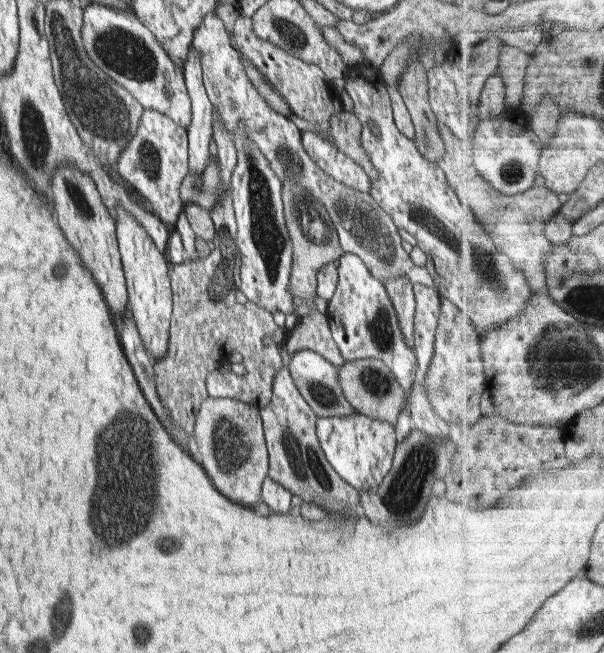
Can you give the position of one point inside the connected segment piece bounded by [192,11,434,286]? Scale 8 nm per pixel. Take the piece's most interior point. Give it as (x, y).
(365, 229)

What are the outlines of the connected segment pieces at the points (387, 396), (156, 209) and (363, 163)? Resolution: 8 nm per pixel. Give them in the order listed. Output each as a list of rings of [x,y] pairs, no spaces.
[[[373,358],[348,360],[339,367],[338,378],[342,396],[355,408],[356,412],[370,419],[387,420],[396,426],[399,412],[406,407],[408,394],[404,394],[402,385],[393,372],[382,361]]]
[[[142,110],[142,119],[136,130],[136,135],[130,141],[130,145],[121,152],[115,170],[123,181],[129,183],[133,188],[152,204],[152,212],[169,227],[177,222],[180,213],[183,211],[184,202],[180,198],[180,187],[184,178],[188,175],[189,150],[187,130],[176,125],[172,119],[154,110]]]
[[[344,110],[338,111],[338,114],[330,118],[329,125],[328,136],[324,136],[324,140],[332,137],[338,150],[357,162],[371,180],[376,180],[380,175],[360,145],[362,126],[356,114]]]

